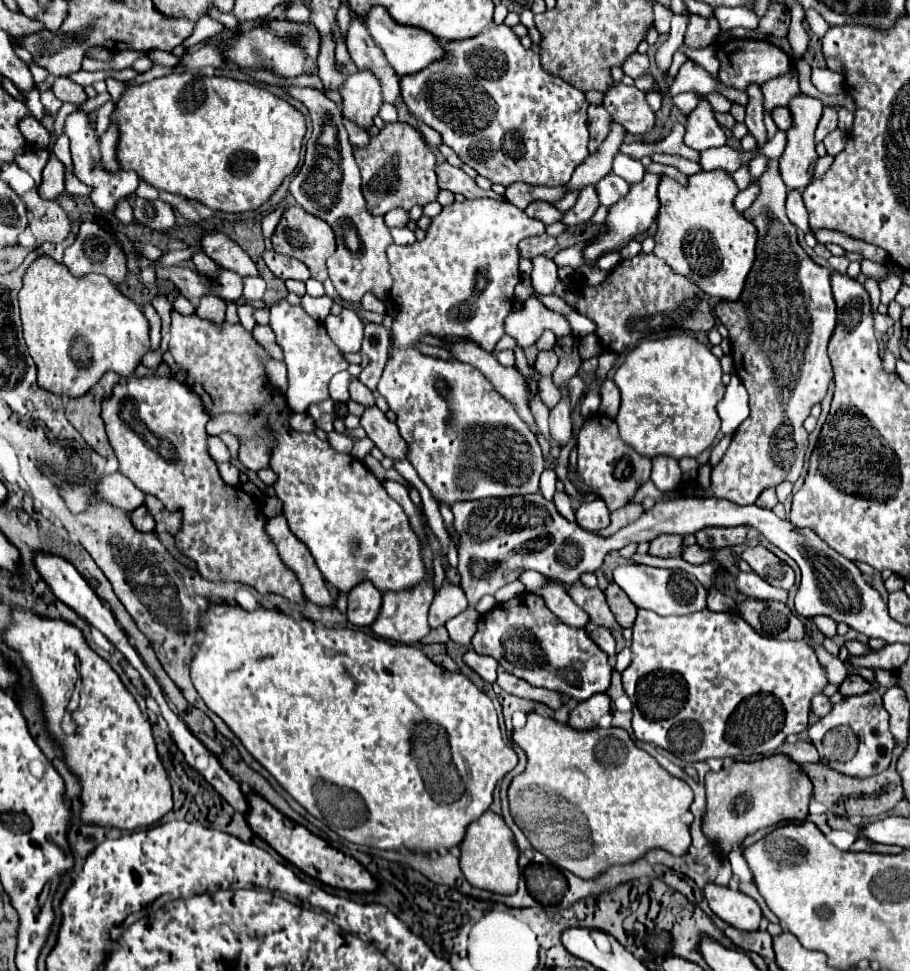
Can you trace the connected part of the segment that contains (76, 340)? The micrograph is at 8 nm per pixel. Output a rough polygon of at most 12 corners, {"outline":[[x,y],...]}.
{"outline":[[40,256],[18,302],[38,386],[84,396],[150,350],[106,276]]}

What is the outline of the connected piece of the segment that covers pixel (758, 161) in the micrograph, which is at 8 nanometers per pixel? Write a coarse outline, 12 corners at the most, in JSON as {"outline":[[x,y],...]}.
{"outline":[[756,156],[748,164],[752,178],[766,170],[766,156]]}

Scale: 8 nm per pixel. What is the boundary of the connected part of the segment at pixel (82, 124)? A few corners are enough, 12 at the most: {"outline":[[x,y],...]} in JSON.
{"outline":[[88,114],[64,122],[74,174],[94,188],[102,212],[138,188],[136,172],[110,174],[100,166],[100,140]]}

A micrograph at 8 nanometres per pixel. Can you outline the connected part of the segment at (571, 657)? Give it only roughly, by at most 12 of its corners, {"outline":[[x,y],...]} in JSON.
{"outline":[[530,592],[478,620],[470,644],[578,702],[610,688],[586,632]]}

